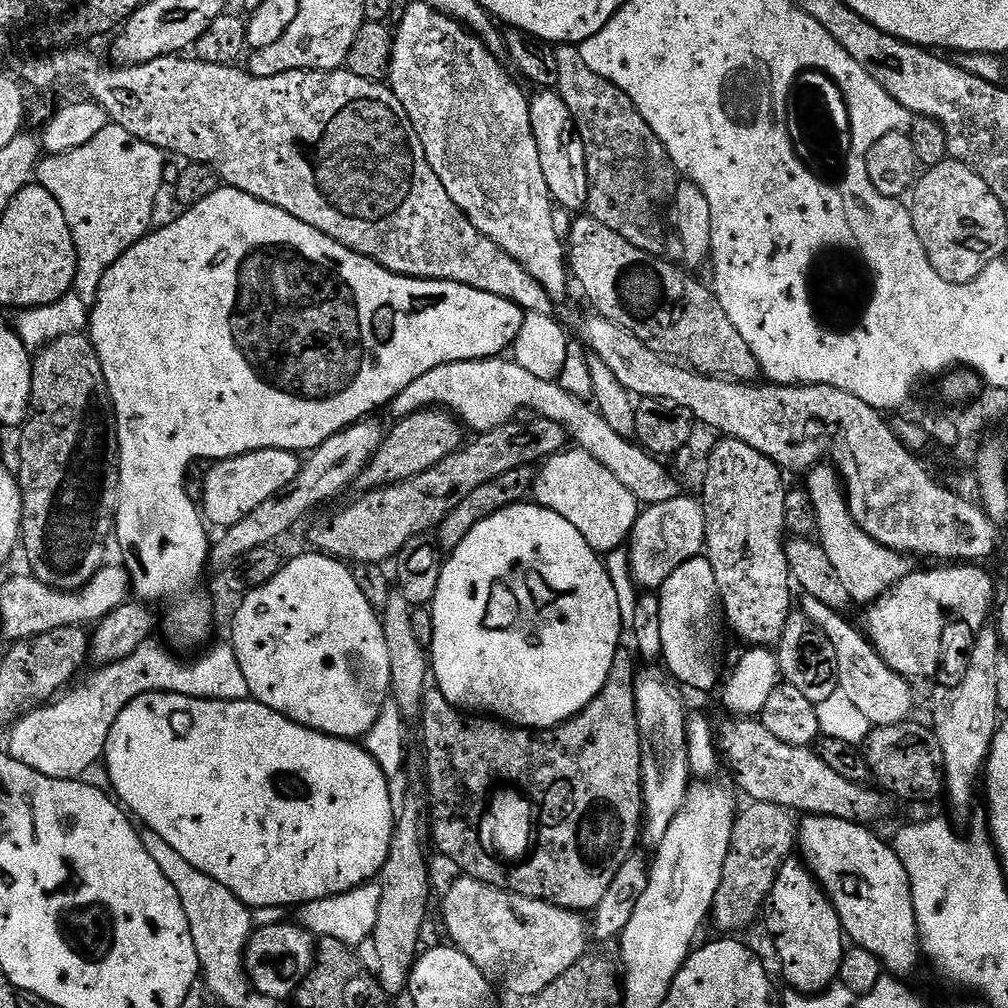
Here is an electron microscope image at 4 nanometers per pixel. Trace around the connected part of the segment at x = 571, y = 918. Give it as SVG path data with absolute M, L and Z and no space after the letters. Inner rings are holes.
M467 874L459 878L461 880L454 881L444 896L444 928L454 947L466 954L466 958L470 958L470 962L474 962L474 966L478 966L478 970L482 970L482 974L497 989L505 988L525 998L537 996L550 986L550 982L554 982L554 978L566 974L566 970L570 970L570 966L574 966L574 962L581 960L589 951L590 924L581 913L570 912L557 904L547 904L544 900L535 900L518 892L495 888Z

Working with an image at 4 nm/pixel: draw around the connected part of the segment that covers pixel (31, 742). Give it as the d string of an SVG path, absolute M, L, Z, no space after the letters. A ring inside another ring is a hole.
M156 642L143 644L134 652L116 663L99 667L88 680L77 683L66 696L61 695L48 705L36 708L11 727L6 751L12 759L22 762L22 766L30 766L30 770L38 770L38 774L46 774L46 778L74 780L83 777L97 763L101 763L104 747L108 741L110 730L118 715L136 697L150 692L172 692L200 700L242 701L250 698L246 676L238 665L236 651L230 644L209 647L200 658L186 664L173 656Z

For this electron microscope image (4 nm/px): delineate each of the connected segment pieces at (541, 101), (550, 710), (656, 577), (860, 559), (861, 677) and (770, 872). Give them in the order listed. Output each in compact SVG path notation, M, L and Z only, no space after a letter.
M540 90L537 96L531 97L530 122L534 132L534 142L538 146L538 158L542 166L542 178L546 178L546 186L550 190L553 201L564 208L569 208L572 214L579 213L588 203L588 175L586 174L586 164L584 158L584 147L576 135L575 128L572 127L572 115L566 104L556 90Z
M535 502L511 504L509 508L498 510L498 514L486 518L486 522L478 522L478 526L474 526L474 530L466 534L462 546L455 548L443 561L437 593L434 594L430 611L434 628L430 647L430 676L446 702L469 714L487 714L517 728L556 728L559 724L565 724L571 716L577 716L606 686L612 673L614 658L621 647L618 595L601 553L595 552L586 542L586 538L582 538L582 534L578 534L578 530L574 530L574 526L566 522L566 518L562 518L562 514L554 514L554 510L543 508Z
M687 494L675 496L670 502L649 504L640 513L632 527L626 549L629 568L637 589L658 590L690 558L705 551L704 506L699 499L691 500Z
M817 466L806 476L806 487L818 518L818 543L830 560L830 566L834 566L838 578L842 578L842 586L846 586L849 601L856 603L857 600L863 606L871 606L877 598L885 596L900 579L908 575L909 557L882 546L856 525L837 469L824 467Z
M804 596L802 614L810 623L823 632L830 646L834 646L836 655L836 679L839 691L854 702L874 726L890 726L903 724L912 712L912 688L907 679L892 672L872 647L871 641L846 620L843 620L837 609L826 606L826 602L818 602L818 598Z
M755 802L749 803L747 806L749 808L745 812L743 809L737 815L726 854L726 862L722 866L722 882L718 886L718 894L714 894L712 903L710 920L711 923L716 923L716 928L720 931L717 933L720 934L740 934L743 928L748 928L755 922L756 916L758 920L772 889L776 871L784 865L785 860L793 855L798 844L798 820L789 809Z

